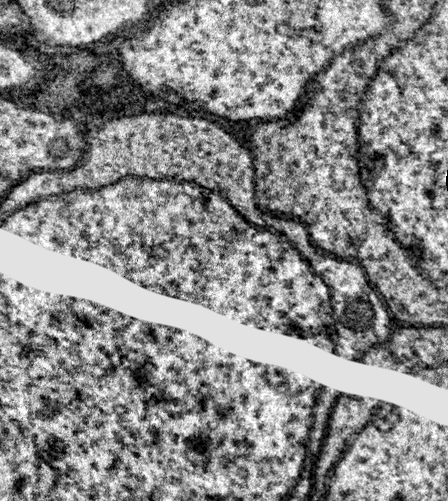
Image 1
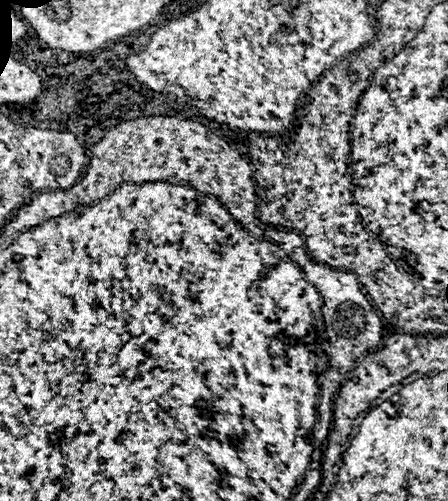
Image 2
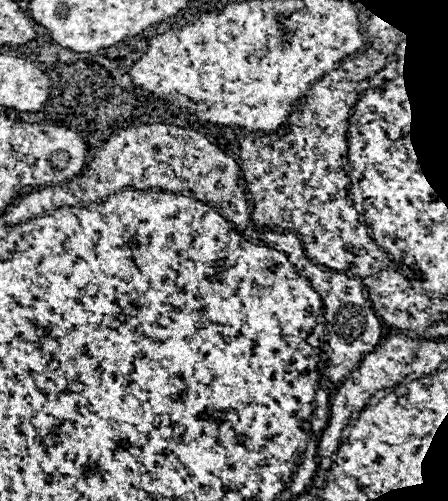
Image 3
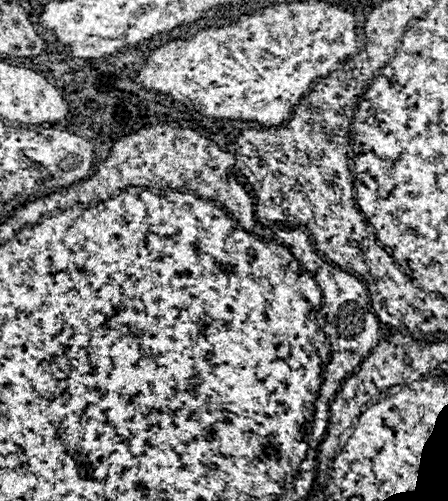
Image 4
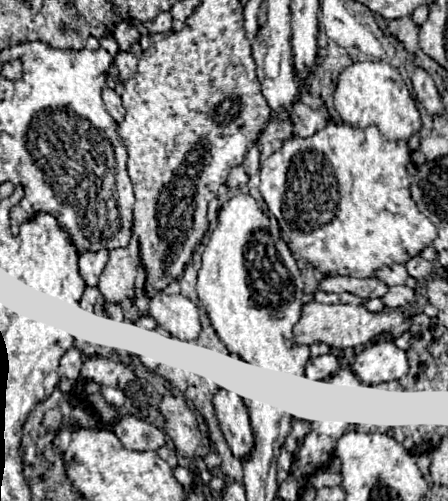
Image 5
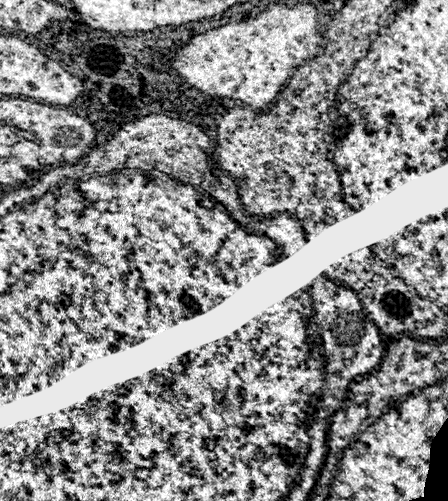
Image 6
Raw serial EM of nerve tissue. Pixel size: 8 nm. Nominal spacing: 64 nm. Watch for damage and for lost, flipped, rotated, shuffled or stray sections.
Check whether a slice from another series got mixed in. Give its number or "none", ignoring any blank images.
5

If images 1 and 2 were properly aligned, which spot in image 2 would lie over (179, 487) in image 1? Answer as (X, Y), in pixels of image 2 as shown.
(184, 448)

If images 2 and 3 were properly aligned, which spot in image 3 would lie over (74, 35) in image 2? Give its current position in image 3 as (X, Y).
(73, 37)

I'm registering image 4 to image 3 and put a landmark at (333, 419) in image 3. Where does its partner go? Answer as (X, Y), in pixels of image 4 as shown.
(333, 427)

